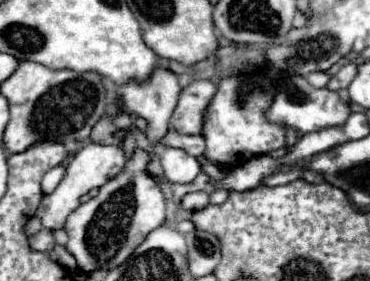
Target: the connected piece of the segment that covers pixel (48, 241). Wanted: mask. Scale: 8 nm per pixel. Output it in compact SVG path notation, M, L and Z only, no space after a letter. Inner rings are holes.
M45 228L39 230L37 234L33 234L33 236L29 238L29 244L31 244L33 250L45 250L45 252L53 250L53 248L55 248L53 230L45 230Z

